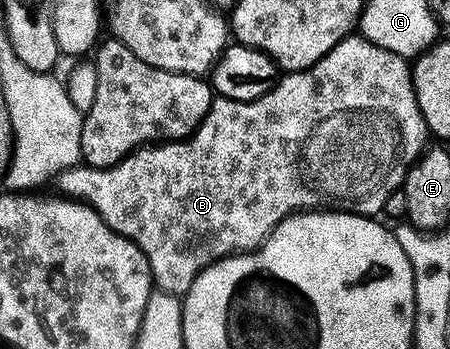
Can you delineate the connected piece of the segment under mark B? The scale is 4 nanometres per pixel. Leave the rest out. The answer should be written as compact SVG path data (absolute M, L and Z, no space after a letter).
M352 35L341 41L331 53L324 55L316 67L312 67L303 73L292 73L283 76L275 84L274 90L252 103L236 103L223 97L218 97L214 105L208 111L202 126L194 132L194 136L184 141L171 141L159 143L145 149L135 149L129 157L126 157L119 165L113 165L110 169L92 169L89 167L77 167L64 170L56 178L57 192L61 196L81 201L90 205L112 227L114 233L121 237L127 237L136 247L144 251L148 263L152 267L154 284L163 293L171 293L173 297L185 295L200 274L218 261L226 257L237 257L239 253L252 253L260 248L268 240L270 234L280 224L287 221L295 213L309 210L322 193L326 197L335 197L342 201L341 208L347 213L356 213L360 217L377 218L378 212L393 199L399 196L400 190L406 184L406 176L410 174L410 168L414 166L428 148L428 142L432 134L426 125L424 115L420 111L420 103L416 99L414 90L414 71L411 62L400 55L392 55L384 51L384 47L376 47L371 41L365 41L361 35Z

